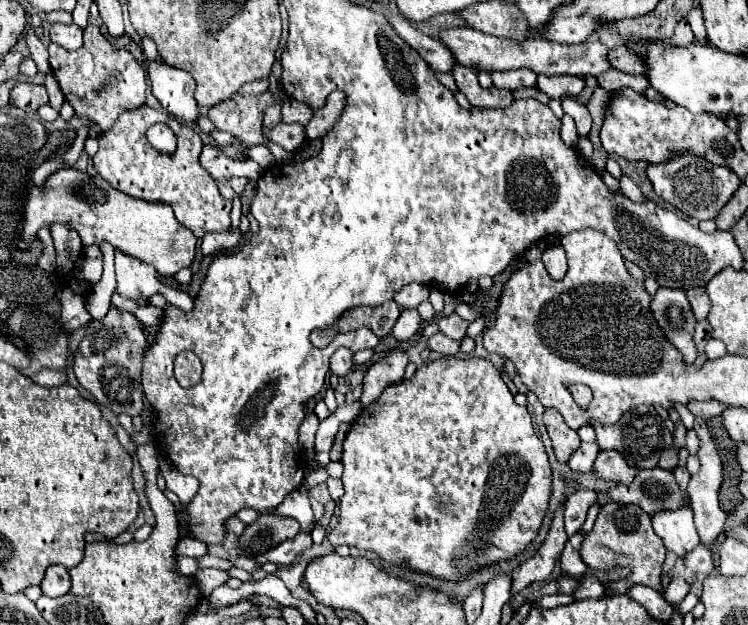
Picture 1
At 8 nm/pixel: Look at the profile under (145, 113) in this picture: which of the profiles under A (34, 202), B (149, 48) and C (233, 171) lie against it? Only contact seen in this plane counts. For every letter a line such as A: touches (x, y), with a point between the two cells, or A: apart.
A: touches (149, 201)
B: apart
C: touches (202, 167)

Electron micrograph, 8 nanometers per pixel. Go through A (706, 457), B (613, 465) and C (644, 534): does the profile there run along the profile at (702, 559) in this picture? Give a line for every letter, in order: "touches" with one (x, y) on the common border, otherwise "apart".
A: touches (704, 546)
B: apart
C: apart

